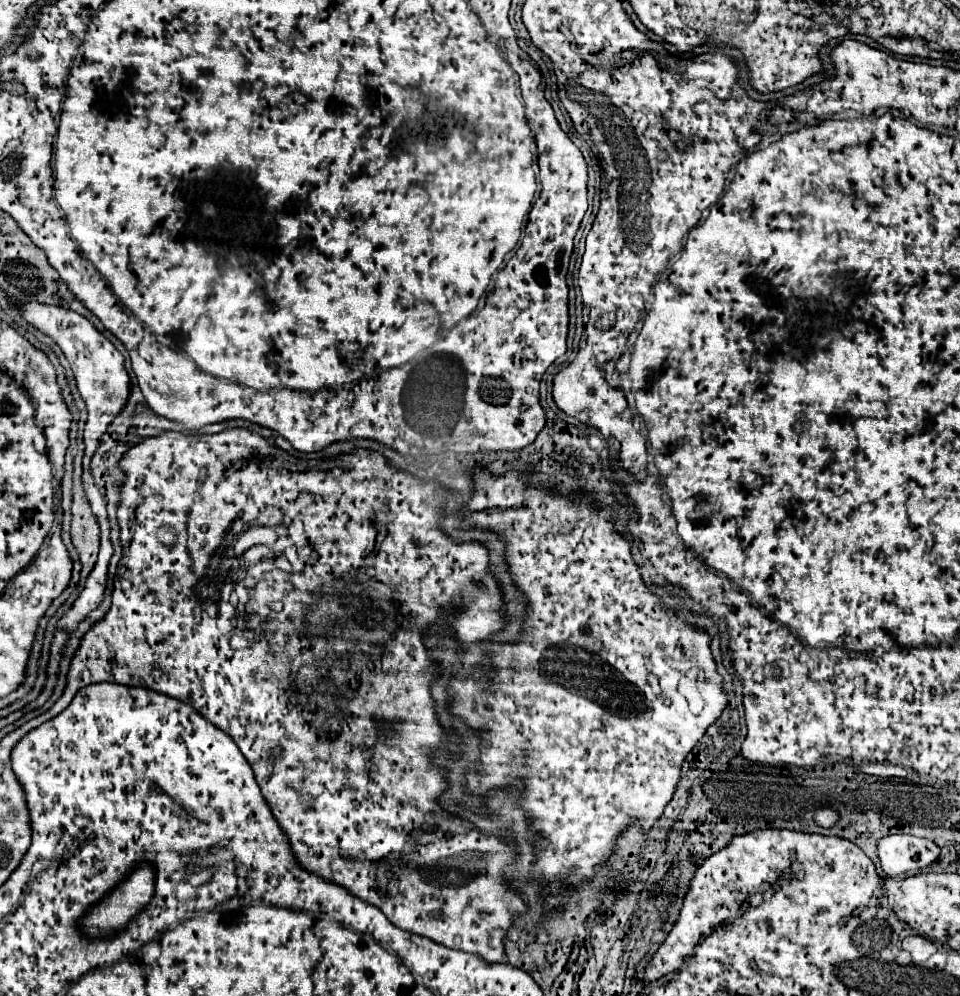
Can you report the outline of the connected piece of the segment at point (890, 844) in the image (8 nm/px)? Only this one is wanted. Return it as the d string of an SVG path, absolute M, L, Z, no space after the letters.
M888 835L878 839L880 865L888 877L928 867L938 855L940 847L936 843L914 835Z

